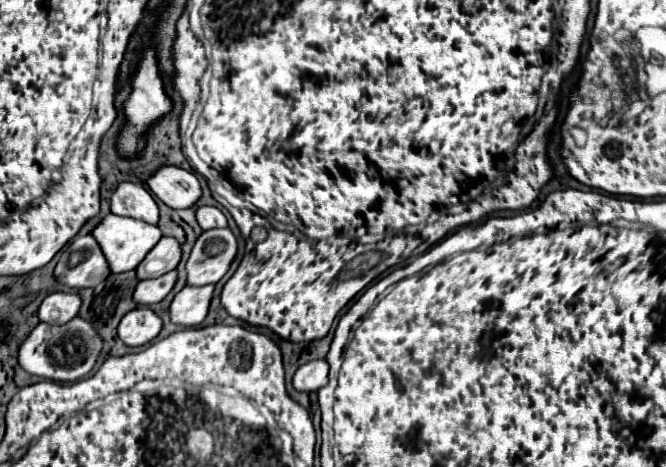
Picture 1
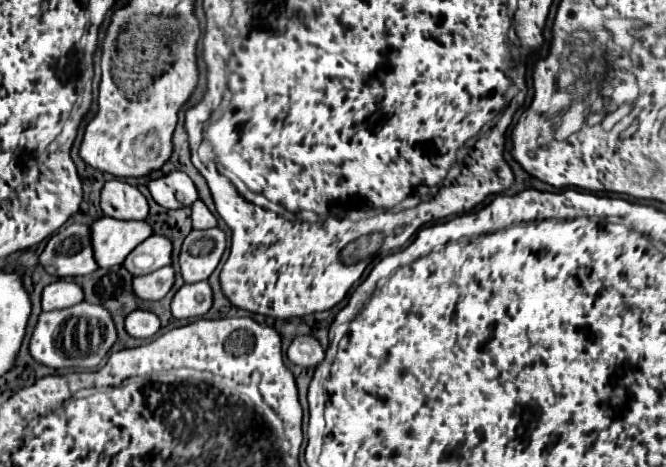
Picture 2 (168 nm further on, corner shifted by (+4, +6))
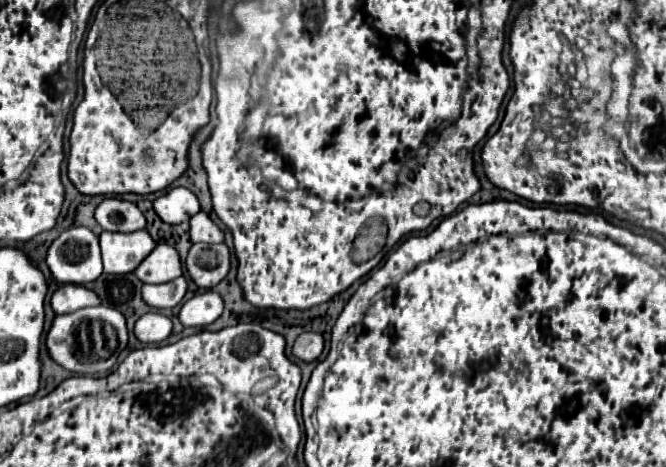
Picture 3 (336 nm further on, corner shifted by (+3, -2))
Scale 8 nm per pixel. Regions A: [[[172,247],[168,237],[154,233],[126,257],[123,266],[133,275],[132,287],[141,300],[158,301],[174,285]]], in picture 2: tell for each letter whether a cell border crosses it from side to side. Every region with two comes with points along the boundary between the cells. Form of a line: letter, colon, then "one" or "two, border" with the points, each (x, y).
A: two, border (170, 265), (168, 264), (151, 272), (133, 276)

